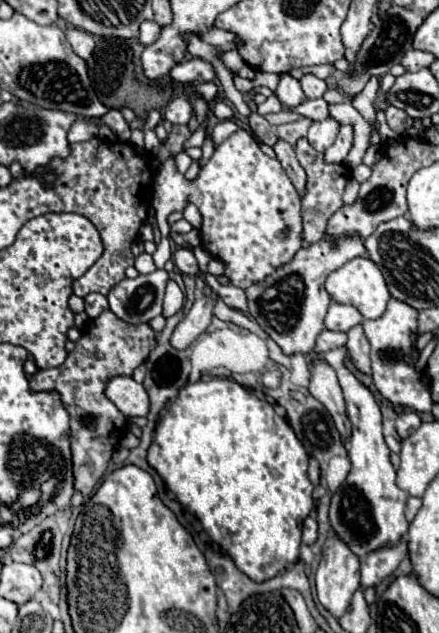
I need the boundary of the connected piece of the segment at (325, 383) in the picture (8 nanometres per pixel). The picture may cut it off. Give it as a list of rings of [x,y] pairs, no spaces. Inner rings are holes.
[[[313,359],[309,393],[325,405],[325,409],[331,413],[331,417],[335,421],[337,431],[341,433],[343,443],[347,443],[353,427],[351,427],[351,421],[347,417],[347,411],[345,411],[345,399],[343,399],[341,385],[337,381],[337,373],[331,365],[327,365],[319,359]]]

